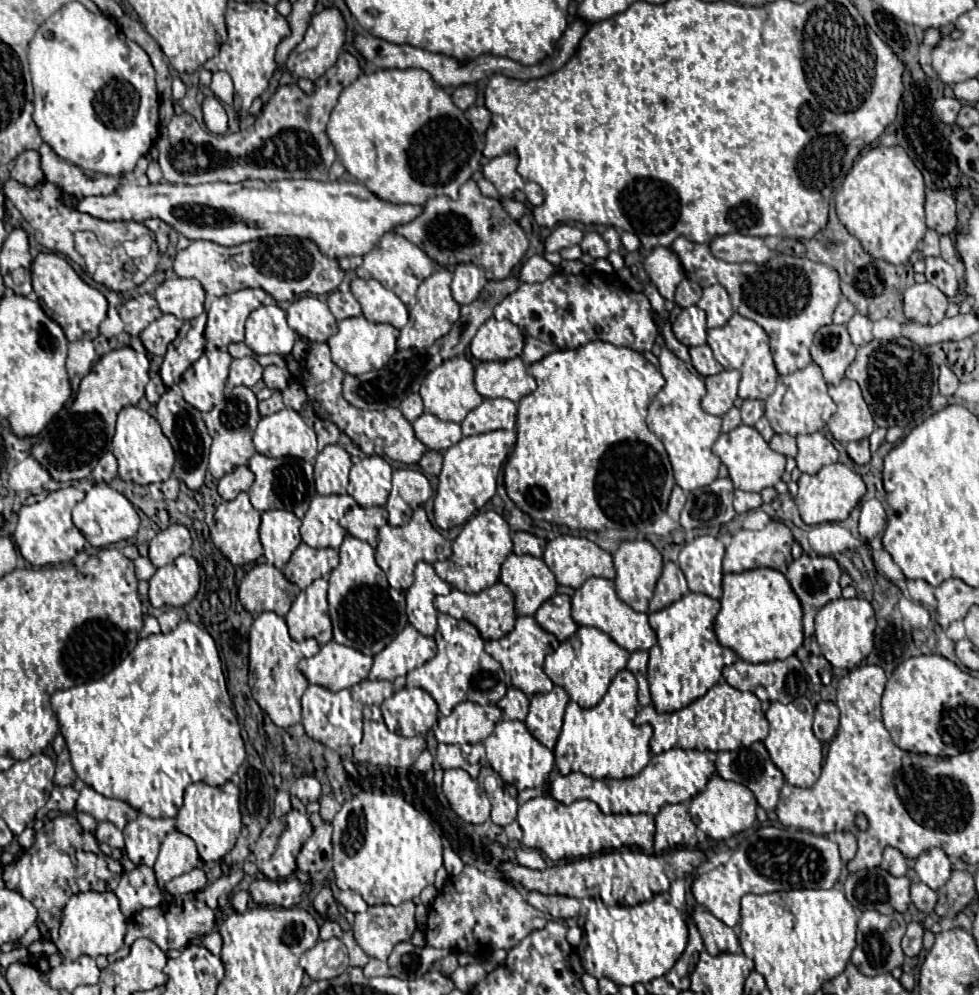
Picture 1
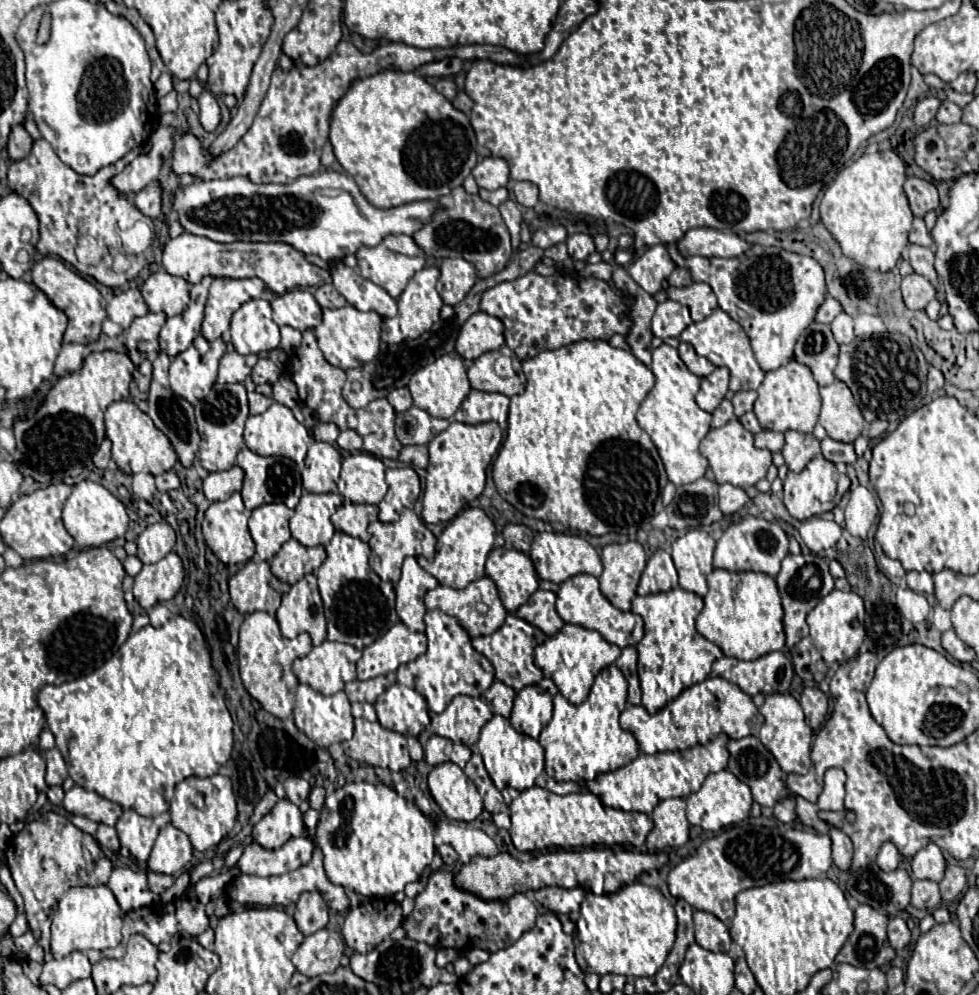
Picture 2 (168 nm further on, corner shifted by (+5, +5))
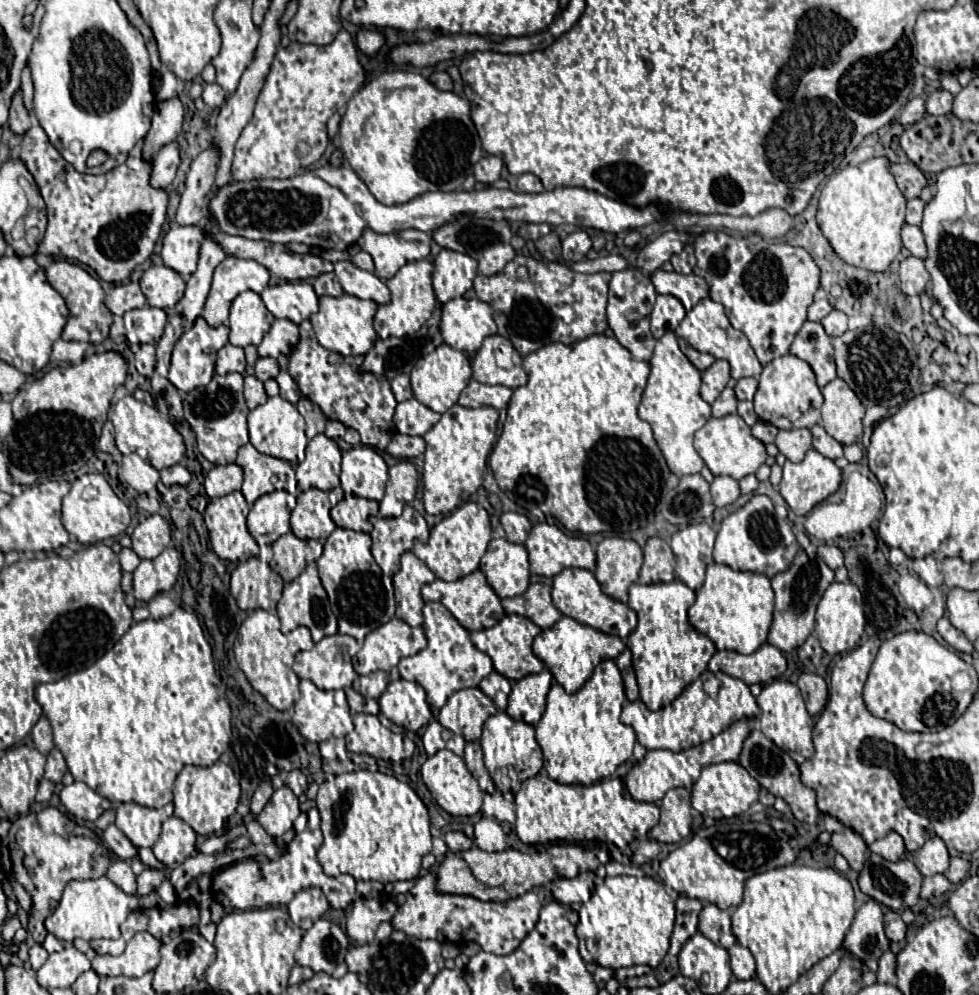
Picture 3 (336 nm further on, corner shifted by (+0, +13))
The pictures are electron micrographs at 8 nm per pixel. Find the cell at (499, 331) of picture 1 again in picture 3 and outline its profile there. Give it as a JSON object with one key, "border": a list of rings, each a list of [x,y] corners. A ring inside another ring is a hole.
{"border":[[[456,298],[440,304],[440,336],[460,352],[476,352],[486,336],[496,334],[492,308],[478,298]]]}

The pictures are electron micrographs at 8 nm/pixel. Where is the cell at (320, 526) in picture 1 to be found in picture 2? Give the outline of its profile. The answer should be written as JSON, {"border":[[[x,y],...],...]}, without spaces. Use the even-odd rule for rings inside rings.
{"border":[[[303,492],[295,514],[289,520],[289,528],[293,538],[303,546],[325,546],[335,534],[325,496]]]}

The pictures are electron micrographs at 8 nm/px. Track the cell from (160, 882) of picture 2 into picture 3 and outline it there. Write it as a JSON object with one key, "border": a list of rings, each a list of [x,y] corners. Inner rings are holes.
{"border":[[[146,868],[140,876],[136,876],[136,884],[138,884],[138,896],[144,896],[144,894],[150,894],[154,892],[164,880],[164,874],[160,870],[152,870],[152,868]]]}

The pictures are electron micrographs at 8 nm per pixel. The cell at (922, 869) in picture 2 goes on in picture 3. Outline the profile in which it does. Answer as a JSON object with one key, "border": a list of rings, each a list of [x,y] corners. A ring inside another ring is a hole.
{"border":[[[930,838],[918,852],[916,852],[916,868],[924,876],[944,874],[948,870],[948,850],[940,838]]]}

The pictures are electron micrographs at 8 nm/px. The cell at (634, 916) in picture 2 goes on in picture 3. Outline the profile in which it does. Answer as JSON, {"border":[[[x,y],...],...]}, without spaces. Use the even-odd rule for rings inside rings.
{"border":[[[648,876],[604,878],[592,892],[590,902],[583,904],[578,912],[576,934],[584,937],[596,964],[604,968],[618,970],[632,964],[656,968],[668,952],[674,928],[674,898],[666,892],[662,882]]]}

